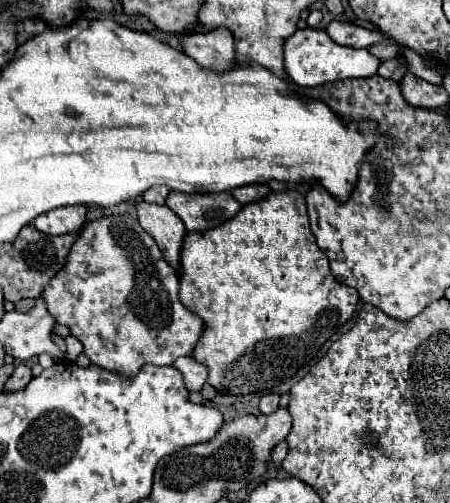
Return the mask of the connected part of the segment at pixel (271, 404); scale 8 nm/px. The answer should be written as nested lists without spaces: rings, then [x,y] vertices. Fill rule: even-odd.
[[[268,393],[268,395],[262,395],[262,399],[260,399],[260,411],[266,415],[266,413],[270,413],[270,411],[276,411],[278,409],[278,395],[276,393]]]

